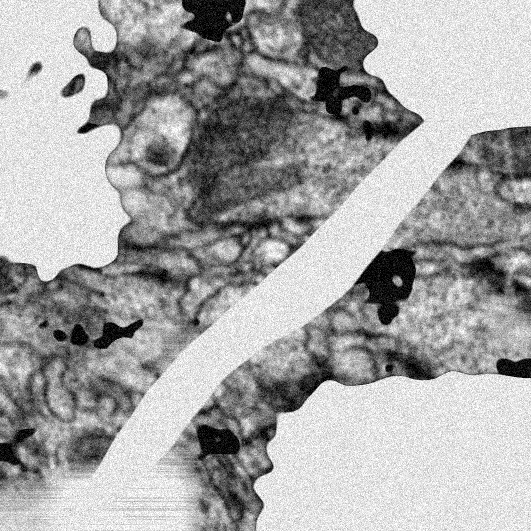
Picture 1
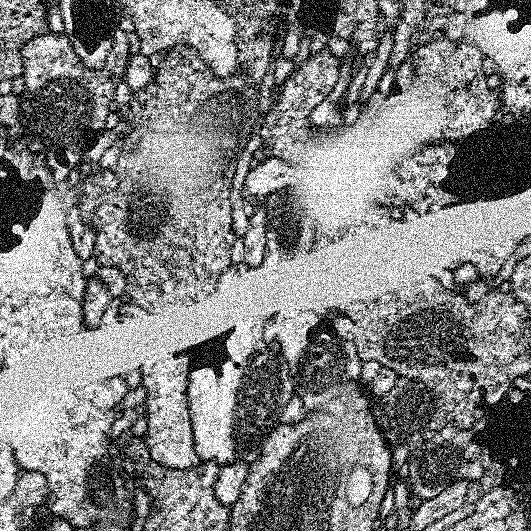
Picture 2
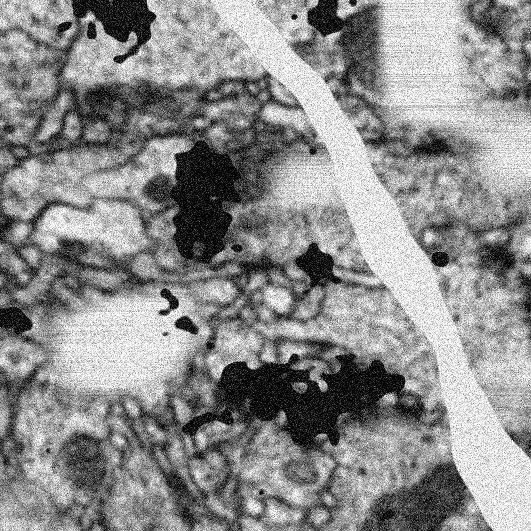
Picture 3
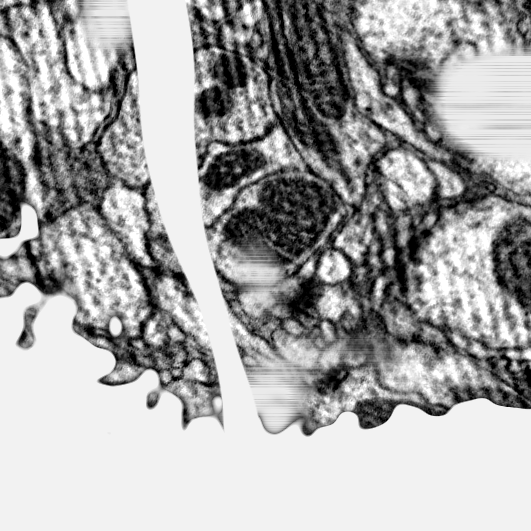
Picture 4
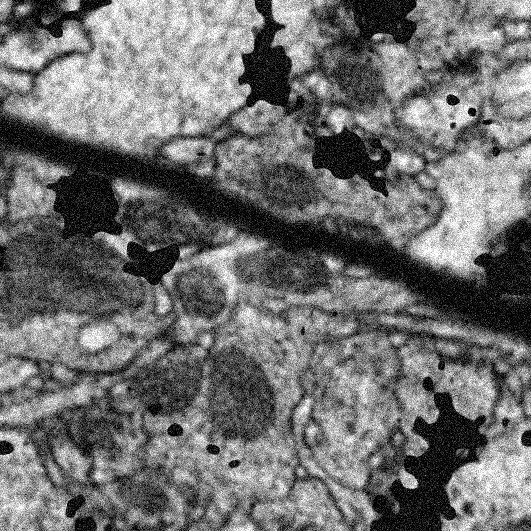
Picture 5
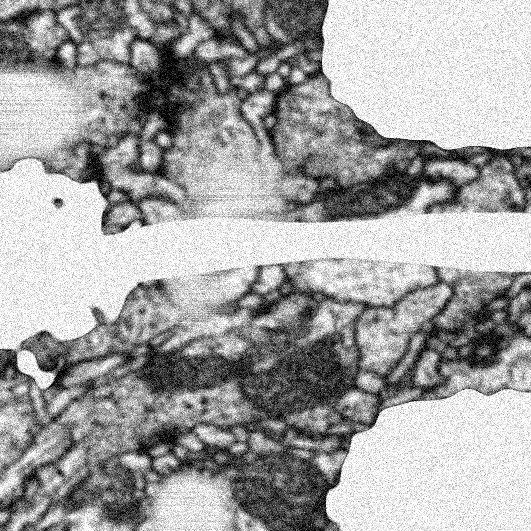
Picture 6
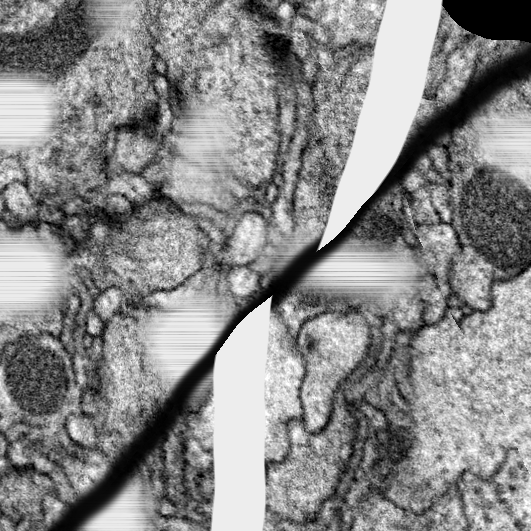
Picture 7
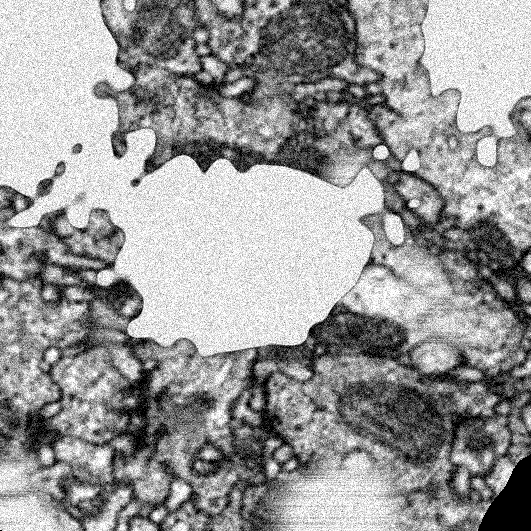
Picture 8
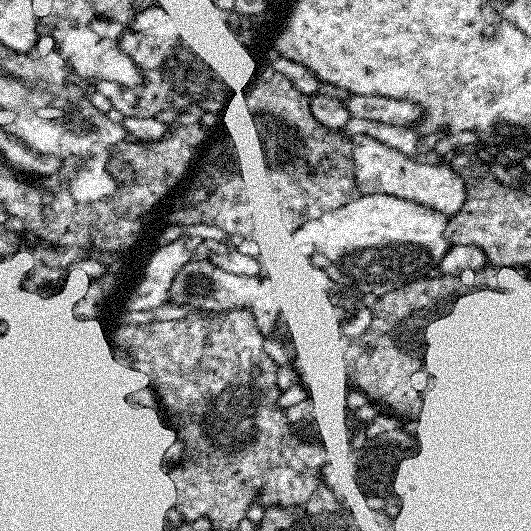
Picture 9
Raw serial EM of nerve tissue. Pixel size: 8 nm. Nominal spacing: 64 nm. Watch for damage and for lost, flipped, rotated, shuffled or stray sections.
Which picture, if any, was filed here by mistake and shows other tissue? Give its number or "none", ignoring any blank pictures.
4

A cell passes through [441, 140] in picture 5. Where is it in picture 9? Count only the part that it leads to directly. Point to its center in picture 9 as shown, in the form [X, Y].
[91, 55]

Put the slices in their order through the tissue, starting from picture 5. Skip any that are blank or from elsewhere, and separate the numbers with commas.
5, 2, 9, 8, 6, 7, 1, 3

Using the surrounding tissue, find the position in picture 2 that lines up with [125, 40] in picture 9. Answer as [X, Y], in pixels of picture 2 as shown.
[57, 31]

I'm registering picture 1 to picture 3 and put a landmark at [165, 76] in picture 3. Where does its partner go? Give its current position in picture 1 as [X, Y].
[159, 31]

